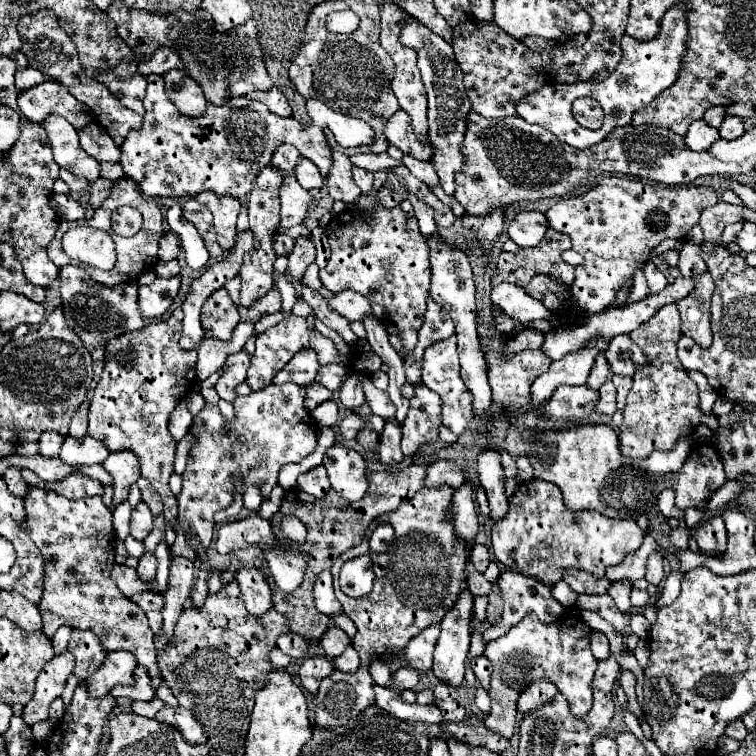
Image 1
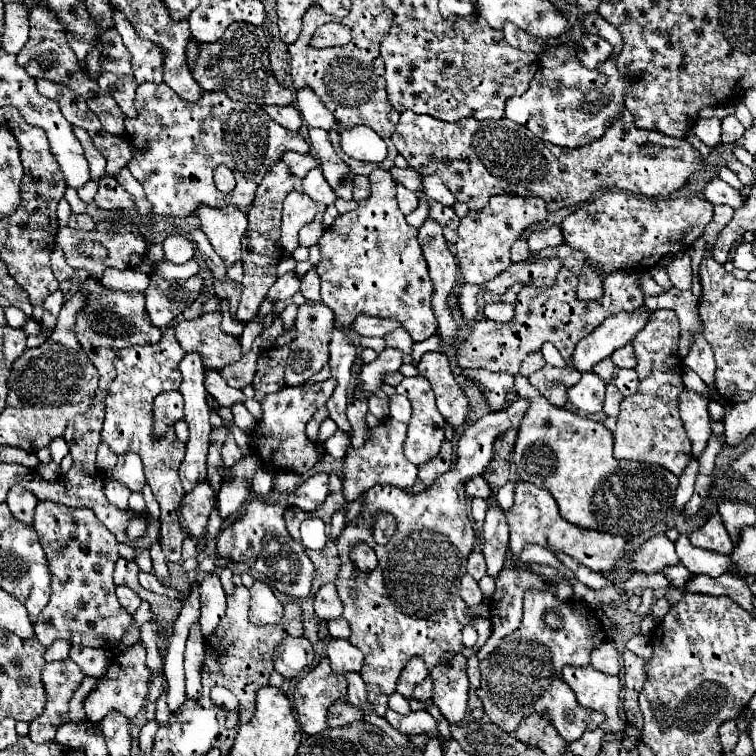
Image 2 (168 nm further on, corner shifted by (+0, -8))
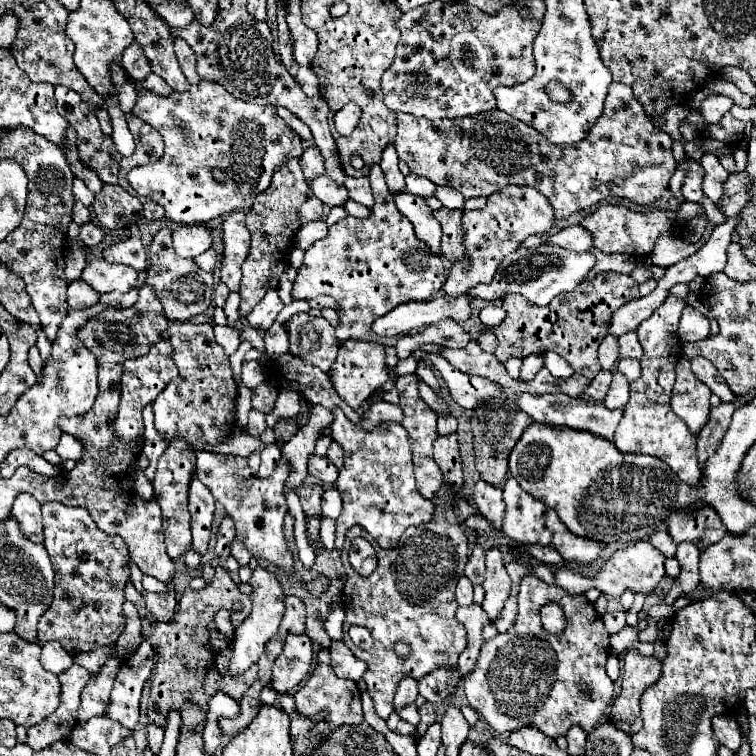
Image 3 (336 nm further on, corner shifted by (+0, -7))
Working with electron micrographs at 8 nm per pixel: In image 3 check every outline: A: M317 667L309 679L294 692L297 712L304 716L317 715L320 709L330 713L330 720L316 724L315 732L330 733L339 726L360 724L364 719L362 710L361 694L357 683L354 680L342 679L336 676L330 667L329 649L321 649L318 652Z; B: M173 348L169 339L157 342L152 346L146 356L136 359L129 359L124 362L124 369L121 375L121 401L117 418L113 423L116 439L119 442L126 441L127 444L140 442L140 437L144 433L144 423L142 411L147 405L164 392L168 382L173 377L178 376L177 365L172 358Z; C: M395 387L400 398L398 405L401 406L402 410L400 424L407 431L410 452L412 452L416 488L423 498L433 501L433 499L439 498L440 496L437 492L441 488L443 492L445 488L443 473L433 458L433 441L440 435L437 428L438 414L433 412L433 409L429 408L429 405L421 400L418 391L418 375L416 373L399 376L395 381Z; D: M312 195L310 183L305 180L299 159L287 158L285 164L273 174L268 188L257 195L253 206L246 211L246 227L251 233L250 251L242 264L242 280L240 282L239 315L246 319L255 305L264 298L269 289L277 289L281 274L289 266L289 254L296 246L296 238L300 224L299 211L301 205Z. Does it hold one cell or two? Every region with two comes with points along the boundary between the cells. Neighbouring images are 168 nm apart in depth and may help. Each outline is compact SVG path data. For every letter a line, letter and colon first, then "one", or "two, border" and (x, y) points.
A: one
B: one
C: one
D: one

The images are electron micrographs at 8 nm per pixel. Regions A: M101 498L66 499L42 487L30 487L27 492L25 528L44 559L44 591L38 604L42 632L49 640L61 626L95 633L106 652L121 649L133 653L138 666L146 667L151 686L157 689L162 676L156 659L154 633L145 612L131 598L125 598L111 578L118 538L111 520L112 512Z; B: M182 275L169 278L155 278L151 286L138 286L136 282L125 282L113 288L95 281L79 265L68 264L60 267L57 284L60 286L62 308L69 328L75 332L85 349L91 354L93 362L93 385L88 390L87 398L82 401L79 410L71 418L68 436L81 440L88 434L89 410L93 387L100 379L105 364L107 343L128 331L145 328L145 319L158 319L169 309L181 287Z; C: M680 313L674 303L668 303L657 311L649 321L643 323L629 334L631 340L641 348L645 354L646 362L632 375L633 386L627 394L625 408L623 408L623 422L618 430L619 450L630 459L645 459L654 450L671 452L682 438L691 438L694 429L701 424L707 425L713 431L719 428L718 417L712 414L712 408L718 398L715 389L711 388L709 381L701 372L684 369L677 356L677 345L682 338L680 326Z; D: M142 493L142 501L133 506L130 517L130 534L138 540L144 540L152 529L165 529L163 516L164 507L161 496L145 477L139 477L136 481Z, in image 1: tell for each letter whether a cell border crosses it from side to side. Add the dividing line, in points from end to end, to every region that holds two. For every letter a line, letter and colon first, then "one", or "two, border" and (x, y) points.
A: one
B: two, border (138, 286), (137, 307), (138, 311), (145, 318)
C: two, border (688, 372), (688, 376), (698, 388), (699, 408), (703, 412), (711, 414)
D: two, border (142, 499), (152, 514), (154, 526)

